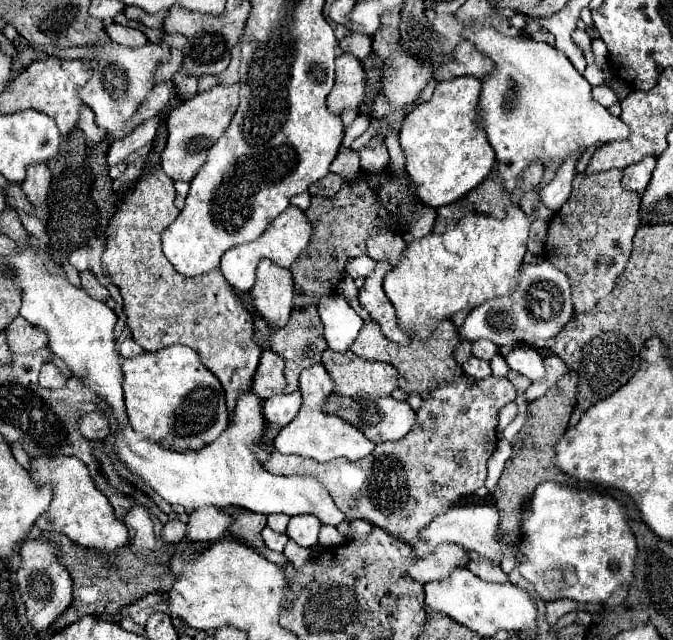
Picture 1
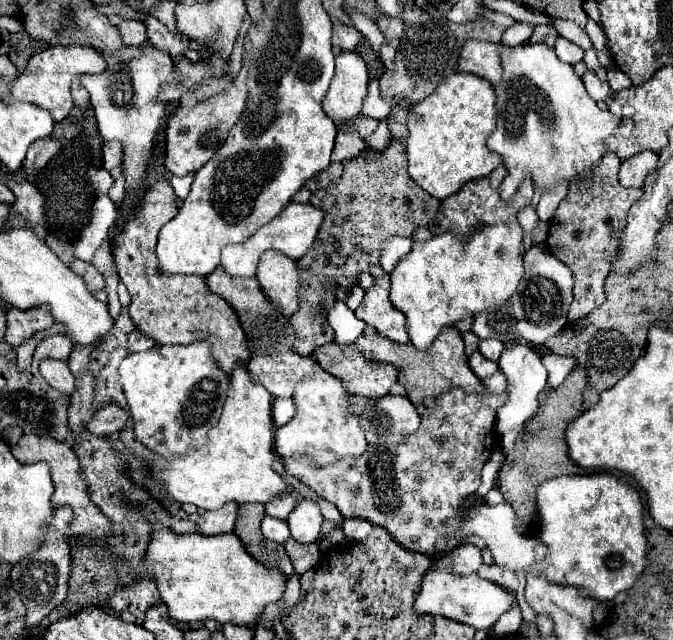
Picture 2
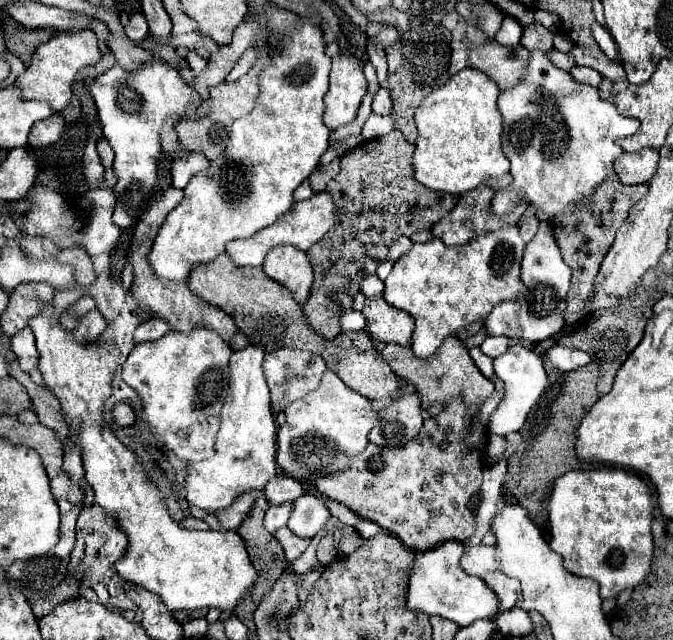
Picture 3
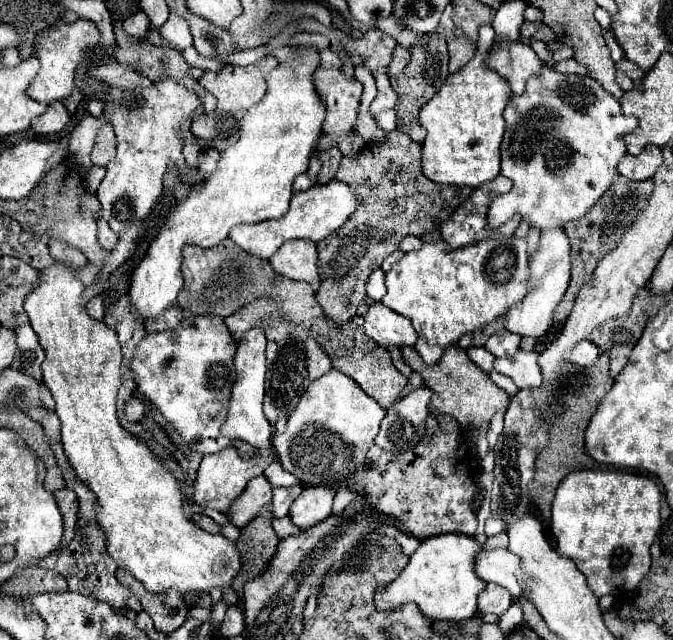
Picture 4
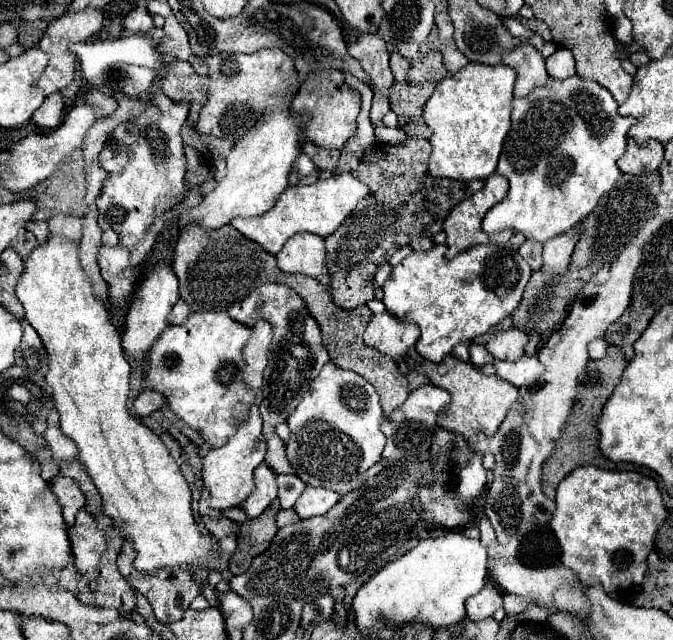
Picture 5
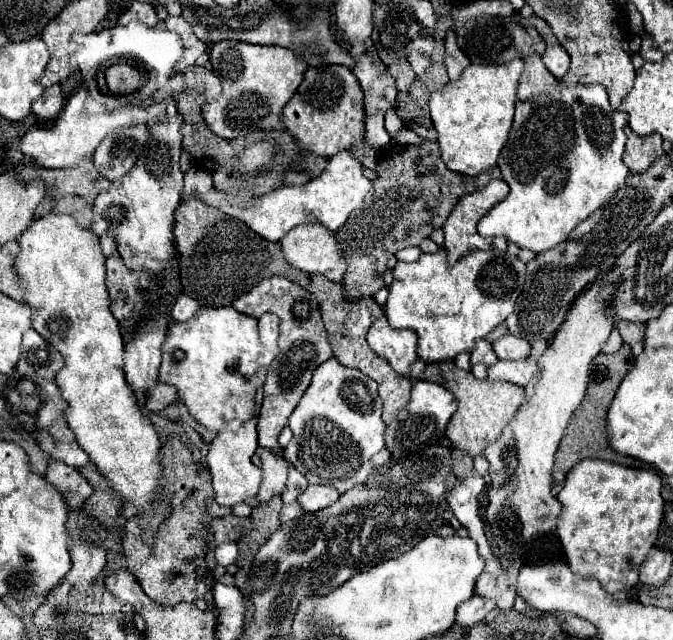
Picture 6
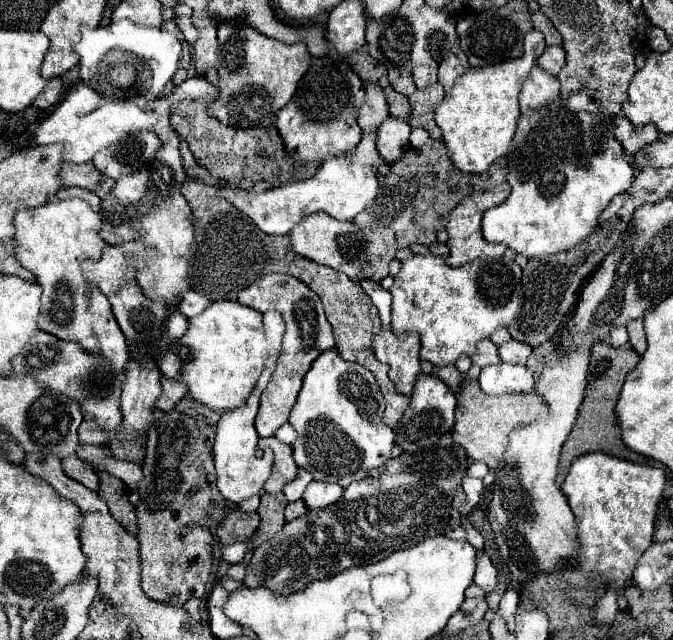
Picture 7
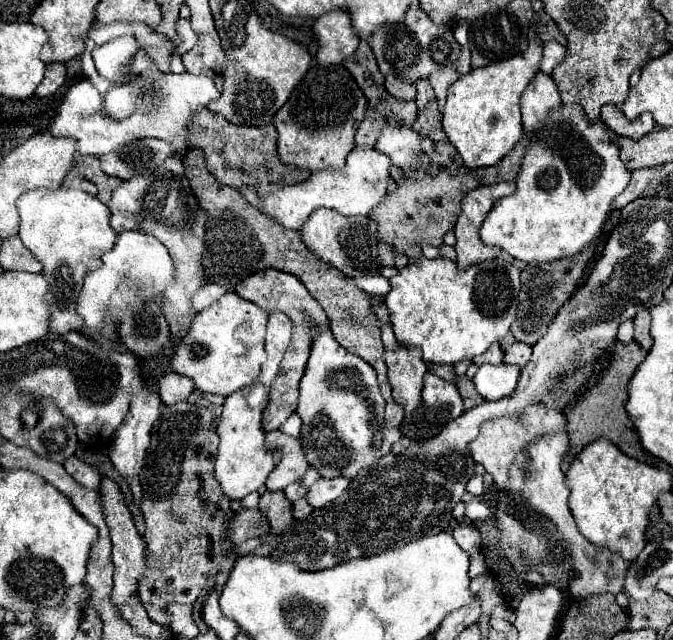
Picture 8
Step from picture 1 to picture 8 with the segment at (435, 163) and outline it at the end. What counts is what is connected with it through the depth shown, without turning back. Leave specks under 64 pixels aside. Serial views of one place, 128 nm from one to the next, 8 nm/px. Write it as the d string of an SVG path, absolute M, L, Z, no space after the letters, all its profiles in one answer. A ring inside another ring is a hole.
M530 42L526 52L510 60L474 68L448 88L448 100L442 110L442 126L468 168L498 164L524 136L520 122L520 96L538 72L540 58L542 46Z

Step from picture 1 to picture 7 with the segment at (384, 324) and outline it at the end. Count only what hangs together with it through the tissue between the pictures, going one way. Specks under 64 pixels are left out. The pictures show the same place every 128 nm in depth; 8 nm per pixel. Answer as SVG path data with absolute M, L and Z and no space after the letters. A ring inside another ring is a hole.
M380 328L372 340L372 350L380 362L390 366L390 380L398 392L410 396L416 376L420 374L420 338L418 334L394 334L390 328Z

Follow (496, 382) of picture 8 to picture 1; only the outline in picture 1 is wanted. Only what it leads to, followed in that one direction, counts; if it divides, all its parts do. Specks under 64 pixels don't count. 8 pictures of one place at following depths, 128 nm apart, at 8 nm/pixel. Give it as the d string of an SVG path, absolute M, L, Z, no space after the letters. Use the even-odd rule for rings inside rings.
M518 346L506 356L506 362L512 370L516 370L518 374L524 374L530 380L542 380L546 376L542 356L532 346Z

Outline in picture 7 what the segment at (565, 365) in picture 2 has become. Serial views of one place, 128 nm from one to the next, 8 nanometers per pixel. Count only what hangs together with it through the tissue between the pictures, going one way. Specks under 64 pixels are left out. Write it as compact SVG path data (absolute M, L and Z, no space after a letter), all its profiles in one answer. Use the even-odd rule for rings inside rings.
M614 326L614 328L610 330L610 340L608 340L608 344L614 346L614 348L620 348L620 346L624 346L626 342L628 342L628 332L626 332L626 328L624 328L624 326Z

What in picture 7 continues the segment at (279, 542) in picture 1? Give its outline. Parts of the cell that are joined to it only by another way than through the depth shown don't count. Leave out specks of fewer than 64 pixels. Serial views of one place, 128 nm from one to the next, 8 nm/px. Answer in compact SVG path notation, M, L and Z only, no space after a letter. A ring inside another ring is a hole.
M300 468L300 470L298 470L298 476L284 486L284 496L286 496L286 500L288 500L288 502L300 500L304 488L306 488L310 482L312 482L312 474Z

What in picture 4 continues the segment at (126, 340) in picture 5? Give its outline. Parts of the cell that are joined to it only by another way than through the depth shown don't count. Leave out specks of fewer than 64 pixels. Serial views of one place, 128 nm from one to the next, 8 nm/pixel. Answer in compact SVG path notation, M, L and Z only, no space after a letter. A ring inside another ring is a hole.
M316 46L300 48L298 54L282 64L278 64L278 70L272 70L266 76L268 92L260 104L250 108L242 120L240 120L240 138L236 144L226 148L218 160L218 168L202 182L198 190L192 190L184 200L176 204L176 208L168 214L164 226L152 238L148 252L144 260L134 268L132 272L132 284L130 284L130 302L132 306L146 318L152 320L158 314L162 314L166 308L170 308L182 288L182 248L186 244L200 246L200 248L214 248L222 240L228 238L230 230L238 224L258 224L264 220L278 220L286 214L292 198L292 182L298 174L304 174L308 170L310 154L316 148L318 138L322 136L322 124L324 124L324 102L318 98L318 92L314 88L312 74L320 66L320 56Z

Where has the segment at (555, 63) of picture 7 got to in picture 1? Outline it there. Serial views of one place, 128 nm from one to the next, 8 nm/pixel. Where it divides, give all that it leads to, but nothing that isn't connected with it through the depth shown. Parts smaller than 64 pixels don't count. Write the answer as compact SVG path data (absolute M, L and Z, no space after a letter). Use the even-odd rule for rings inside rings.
M596 86L596 88L592 90L592 96L594 96L594 100L600 102L604 108L610 108L610 106L614 106L614 104L618 102L618 96L616 96L616 92L614 92L610 86Z

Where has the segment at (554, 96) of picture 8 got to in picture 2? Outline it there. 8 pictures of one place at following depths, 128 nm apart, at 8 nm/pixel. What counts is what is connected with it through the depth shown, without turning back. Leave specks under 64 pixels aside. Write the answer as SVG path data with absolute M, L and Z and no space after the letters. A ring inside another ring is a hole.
M468 40L460 50L456 72L470 72L480 78L486 78L492 84L498 84L502 78L500 44Z

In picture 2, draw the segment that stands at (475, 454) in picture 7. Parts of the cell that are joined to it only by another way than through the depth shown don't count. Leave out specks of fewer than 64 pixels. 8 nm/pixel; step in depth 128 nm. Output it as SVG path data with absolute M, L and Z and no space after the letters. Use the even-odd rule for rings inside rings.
M454 326L442 328L442 332L438 334L438 338L432 342L432 346L428 350L418 350L412 344L396 344L396 342L380 336L372 328L366 328L356 338L354 344L366 360L392 364L398 370L398 382L406 388L408 398L412 402L422 402L424 398L436 398L438 394L442 394L442 390L454 388L454 386L460 386L466 392L478 392L478 390L484 388L484 384L476 378L476 374L468 366L462 336Z

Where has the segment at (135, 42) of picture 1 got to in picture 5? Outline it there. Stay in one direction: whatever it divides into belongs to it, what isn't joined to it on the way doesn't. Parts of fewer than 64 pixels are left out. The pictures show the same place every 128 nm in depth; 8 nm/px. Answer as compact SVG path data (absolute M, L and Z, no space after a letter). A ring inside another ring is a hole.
M134 8L126 20L124 20L124 28L132 34L138 34L138 32L148 32L154 28L152 24L152 16L148 14L146 8Z

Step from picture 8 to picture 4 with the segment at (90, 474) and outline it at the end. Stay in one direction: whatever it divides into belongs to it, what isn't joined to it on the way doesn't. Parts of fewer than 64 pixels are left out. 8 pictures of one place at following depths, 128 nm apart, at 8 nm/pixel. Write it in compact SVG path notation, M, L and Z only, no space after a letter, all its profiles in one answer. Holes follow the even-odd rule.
M64 488L64 490L58 490L58 494L54 494L54 498L56 498L56 502L60 506L60 512L62 512L62 518L64 518L64 536L62 536L60 546L68 546L76 535L78 496L72 490Z

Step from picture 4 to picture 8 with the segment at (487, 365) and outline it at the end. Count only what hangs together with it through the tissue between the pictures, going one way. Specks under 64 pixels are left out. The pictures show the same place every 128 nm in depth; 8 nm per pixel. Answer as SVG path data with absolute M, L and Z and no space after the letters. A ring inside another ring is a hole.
M494 344L494 346L490 346L484 354L480 354L478 358L474 358L472 362L474 362L476 366L480 366L480 364L484 364L484 362L488 362L488 364L502 364L502 356L504 356L502 348L500 348L498 344Z

